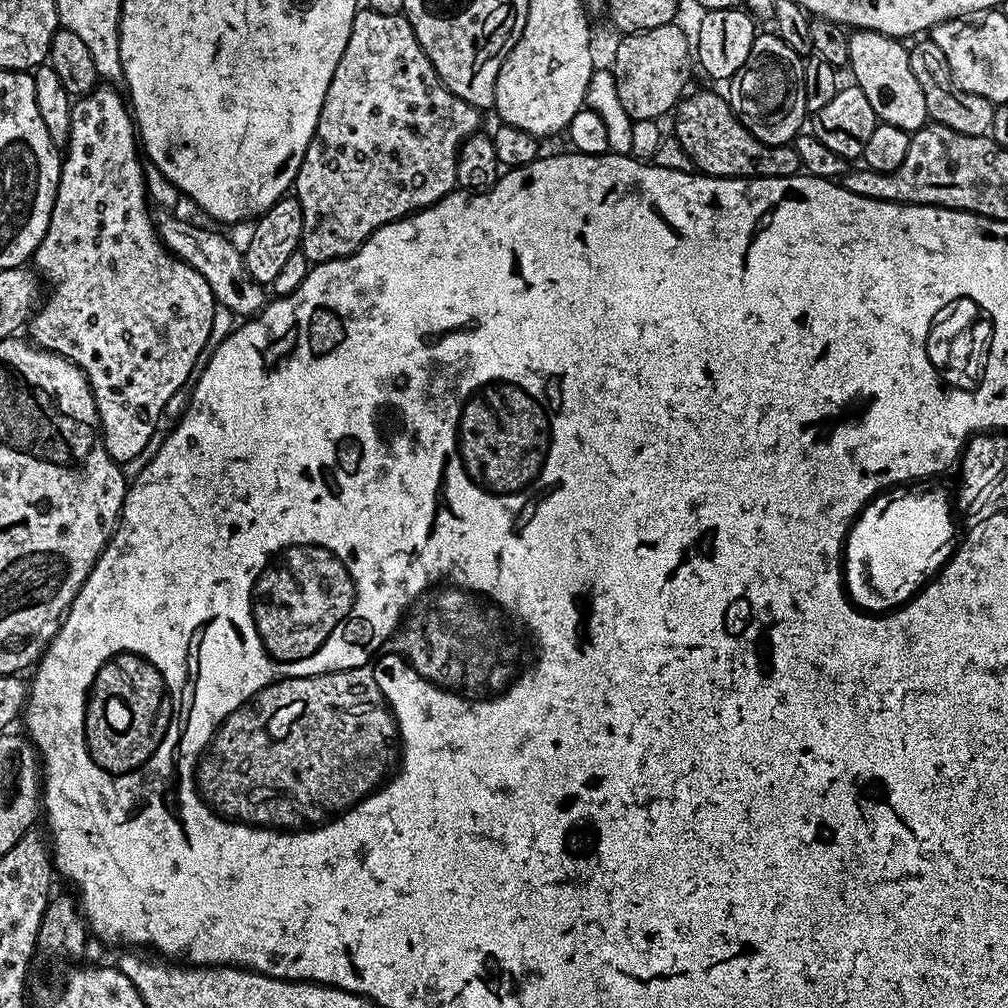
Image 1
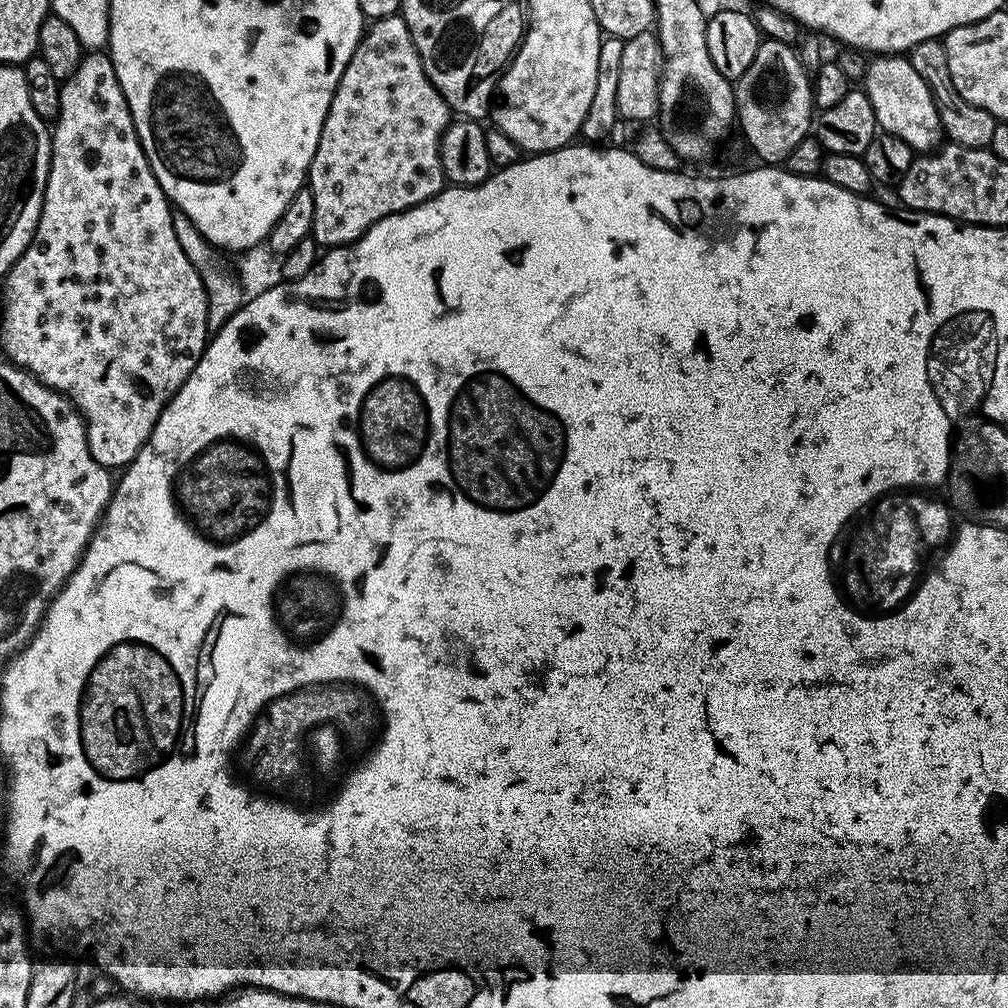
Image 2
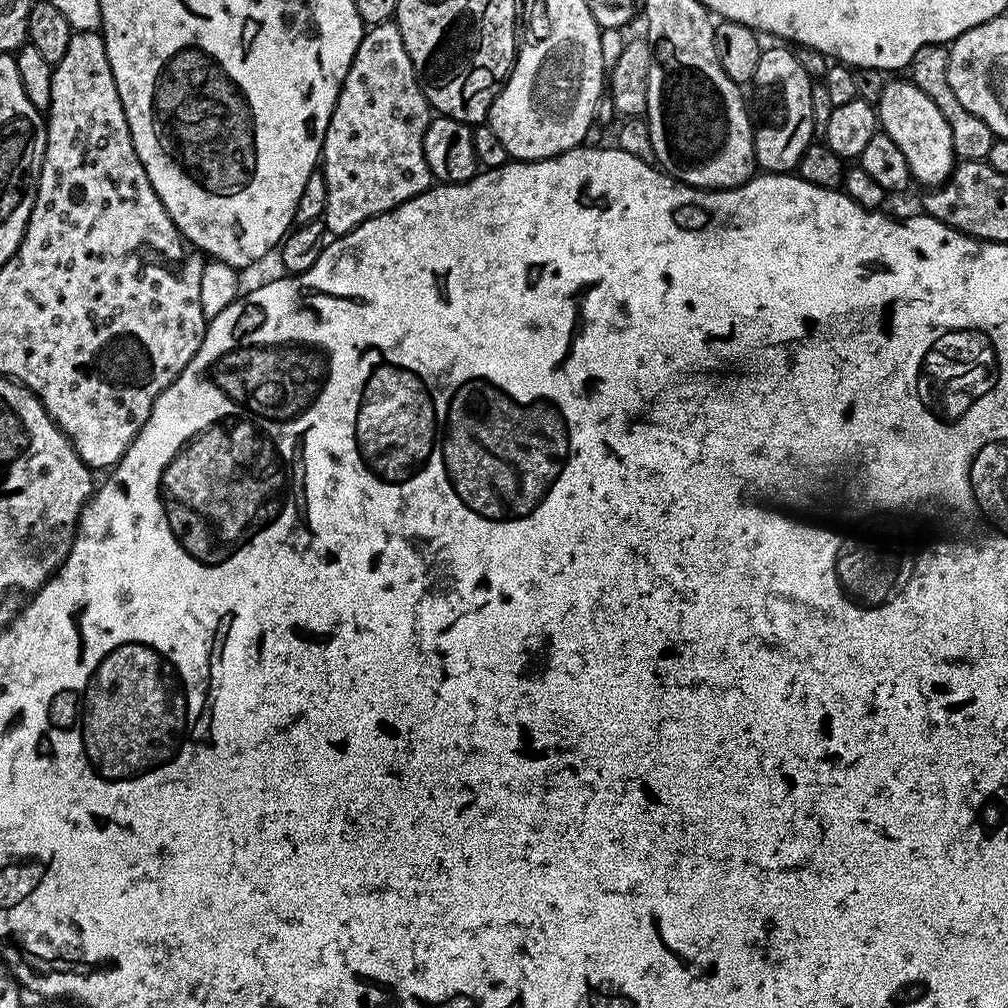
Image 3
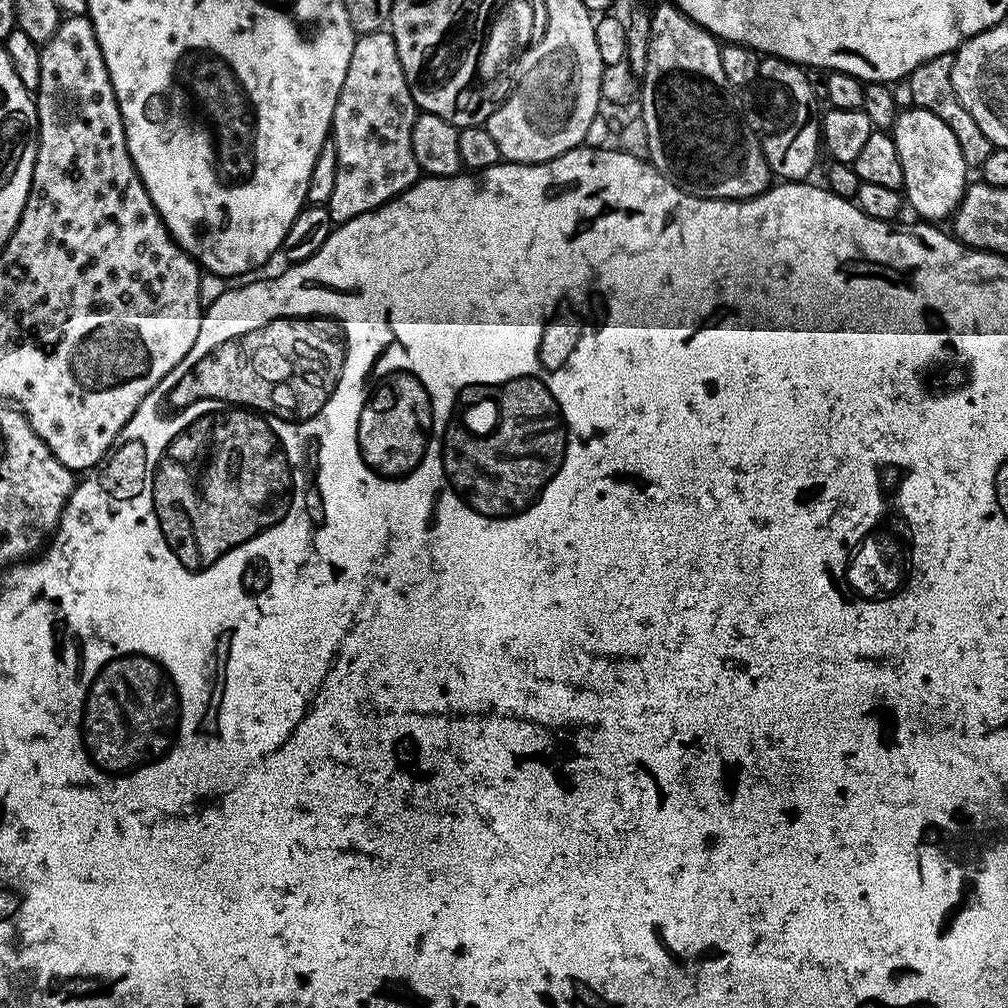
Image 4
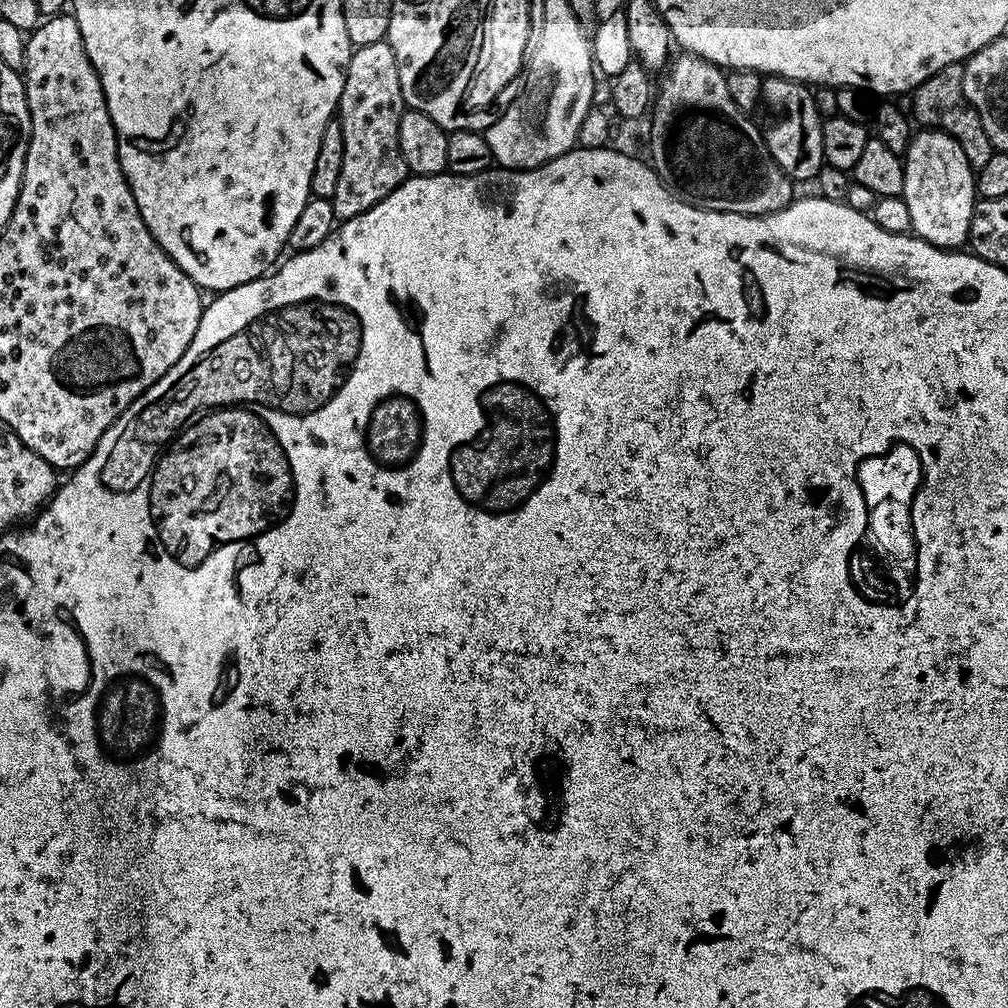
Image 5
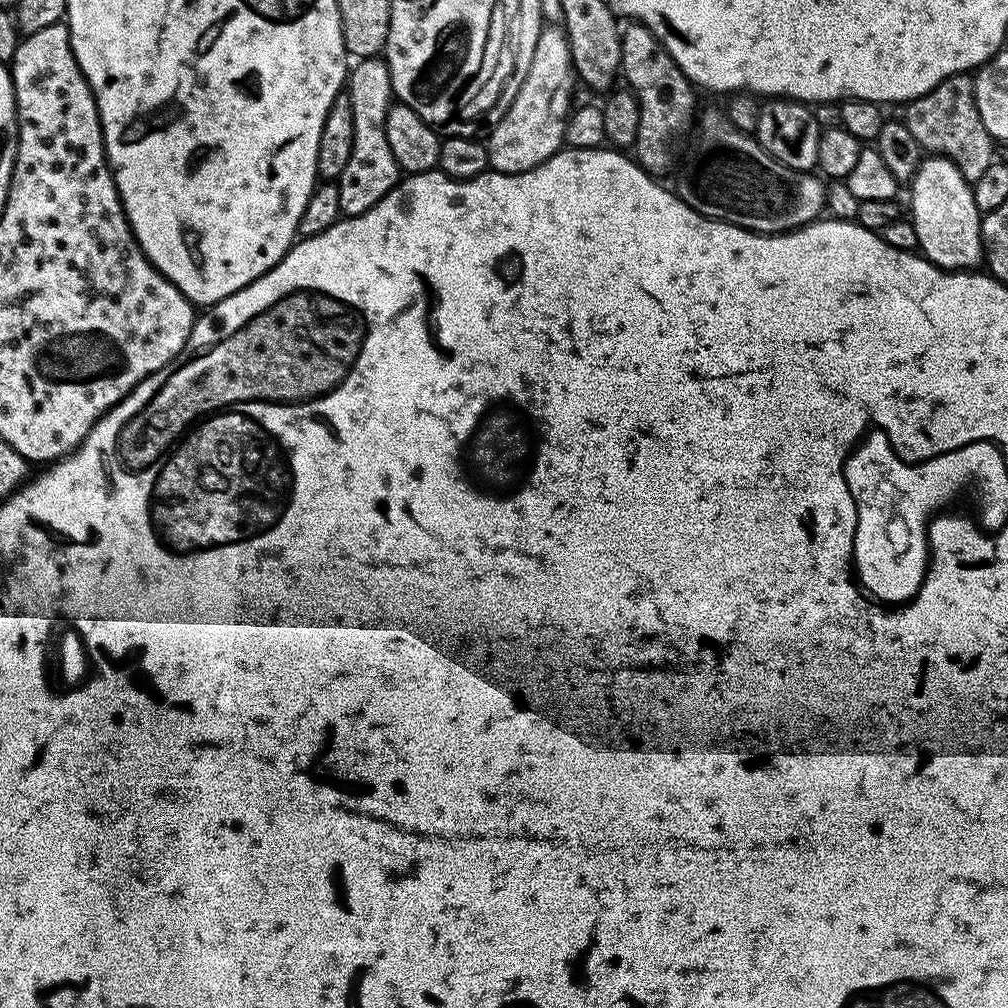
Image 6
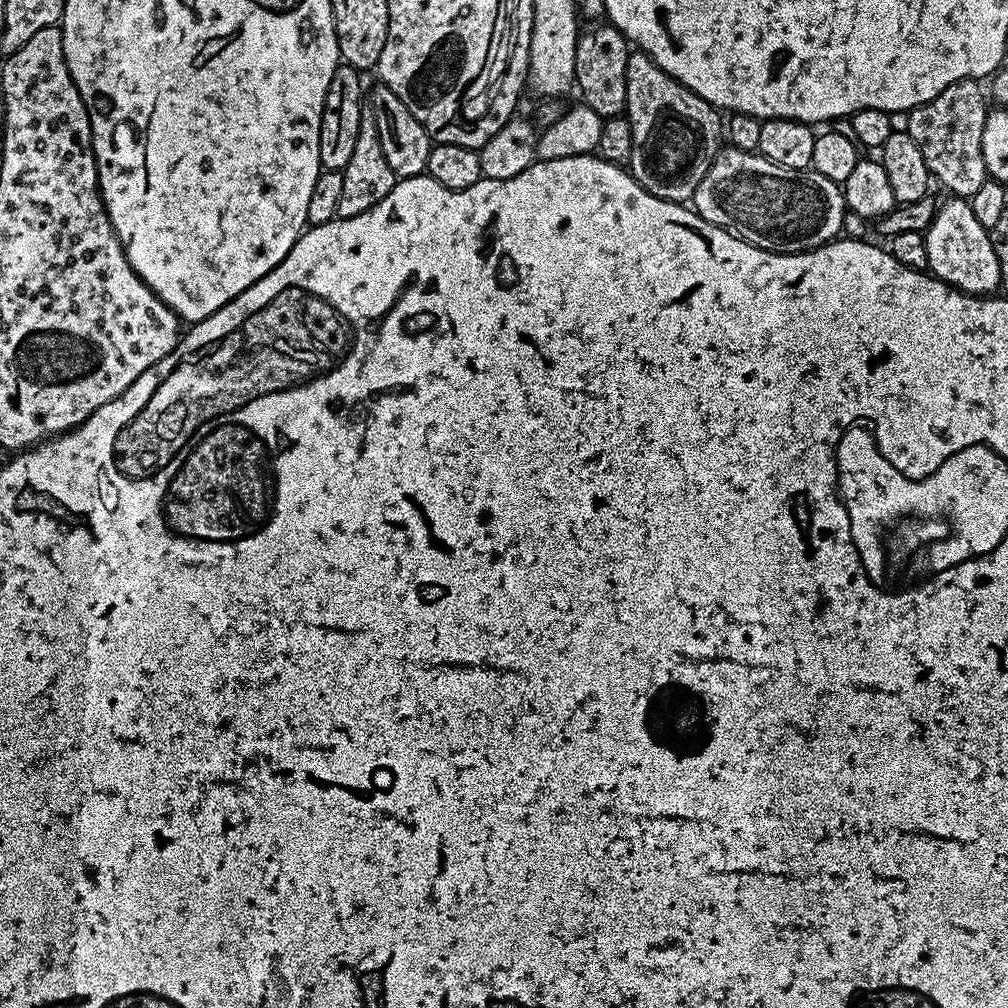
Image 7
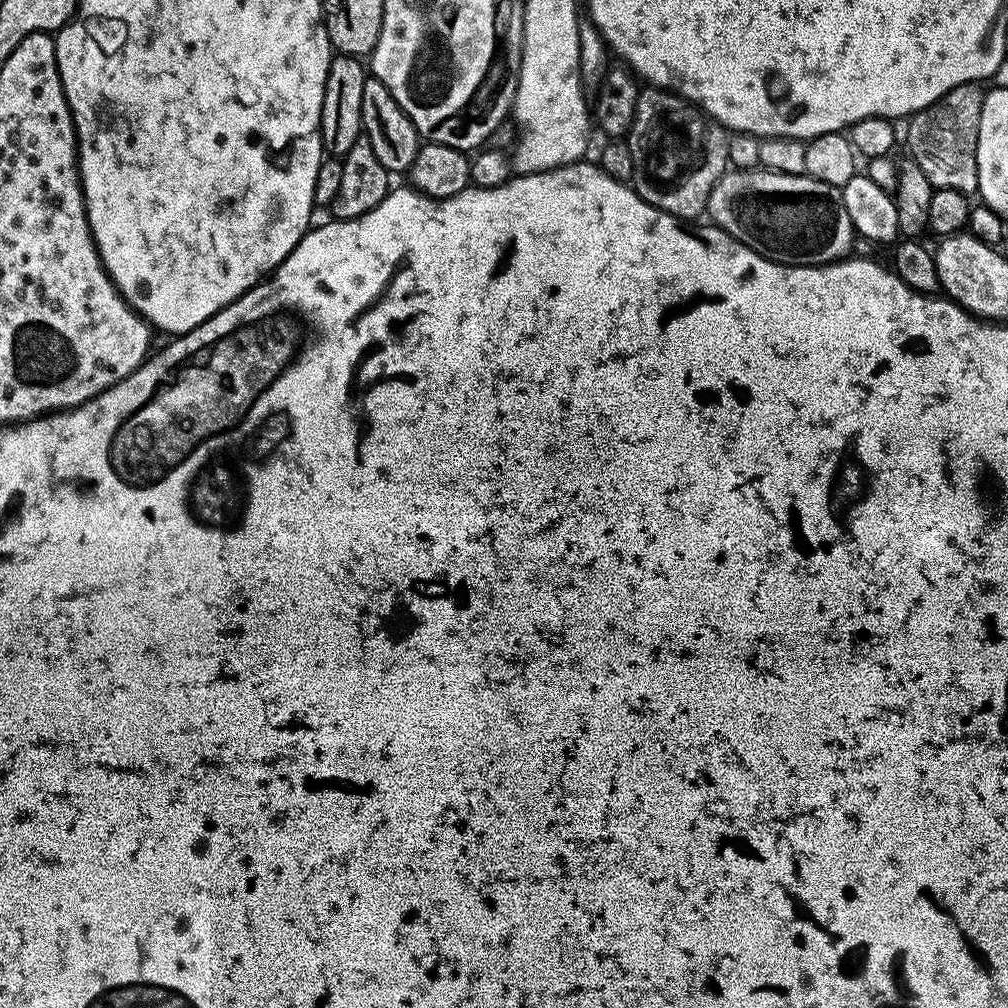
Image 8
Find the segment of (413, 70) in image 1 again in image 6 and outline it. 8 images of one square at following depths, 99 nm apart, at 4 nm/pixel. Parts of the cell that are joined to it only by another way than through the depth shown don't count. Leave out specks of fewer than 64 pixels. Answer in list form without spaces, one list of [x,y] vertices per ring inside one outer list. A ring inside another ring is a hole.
[[[365,56],[351,65],[346,81],[346,95],[350,98],[350,106],[354,114],[354,146],[350,150],[350,162],[346,162],[346,170],[342,170],[338,181],[338,202],[340,211],[345,217],[357,216],[373,208],[395,184],[402,179],[402,169],[394,158],[394,150],[390,150],[390,141],[386,139],[386,114],[394,103],[390,70],[387,62],[380,56]]]

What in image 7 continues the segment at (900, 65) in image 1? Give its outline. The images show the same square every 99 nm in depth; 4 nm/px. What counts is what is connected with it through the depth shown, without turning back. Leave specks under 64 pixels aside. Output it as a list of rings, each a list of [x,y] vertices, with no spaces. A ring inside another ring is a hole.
[[[948,198],[945,204],[941,203],[936,209],[934,222],[924,233],[924,241],[927,271],[936,279],[967,292],[969,296],[987,296],[1000,288],[998,254],[994,254],[989,229],[974,218],[974,210],[967,199]]]

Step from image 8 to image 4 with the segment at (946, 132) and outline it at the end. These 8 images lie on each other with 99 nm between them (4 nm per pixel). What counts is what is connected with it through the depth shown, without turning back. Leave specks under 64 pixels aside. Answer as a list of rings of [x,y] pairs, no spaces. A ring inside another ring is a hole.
[[[951,52],[938,54],[938,58],[927,60],[918,66],[907,78],[908,96],[915,107],[922,110],[930,110],[930,114],[938,114],[946,126],[950,126],[954,138],[958,138],[958,146],[962,146],[962,158],[966,158],[969,169],[979,170],[982,162],[986,162],[987,156],[992,153],[993,144],[986,134],[982,134],[982,129],[978,127],[978,122],[974,122],[970,110],[958,102],[958,94],[954,94],[954,82],[952,81],[952,71],[954,70],[954,55]]]

